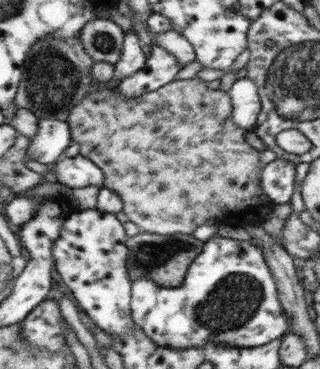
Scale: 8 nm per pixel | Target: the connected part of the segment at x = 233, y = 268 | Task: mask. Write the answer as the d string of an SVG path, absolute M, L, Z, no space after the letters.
M215 234L206 241L200 254L190 263L186 276L178 288L158 286L140 278L131 284L131 318L156 346L178 348L204 348L204 346L230 346L250 348L262 346L287 334L290 319L286 318L278 298L276 281L264 259L262 249L250 241L224 238Z

